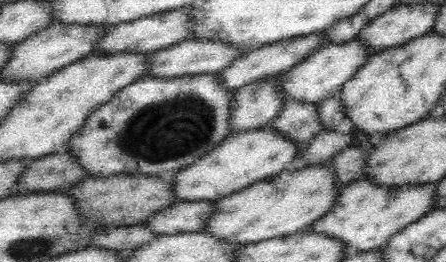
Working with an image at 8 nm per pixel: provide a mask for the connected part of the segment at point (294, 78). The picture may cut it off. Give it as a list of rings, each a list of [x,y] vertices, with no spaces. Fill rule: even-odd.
[[[358,38],[341,44],[327,44],[317,52],[313,52],[311,56],[307,56],[303,62],[289,68],[287,72],[274,76],[275,85],[279,87],[279,91],[282,92],[286,101],[319,104],[339,93],[339,88],[347,80],[351,80],[351,77],[355,76],[355,72],[363,64],[367,64],[371,56],[376,53]]]

